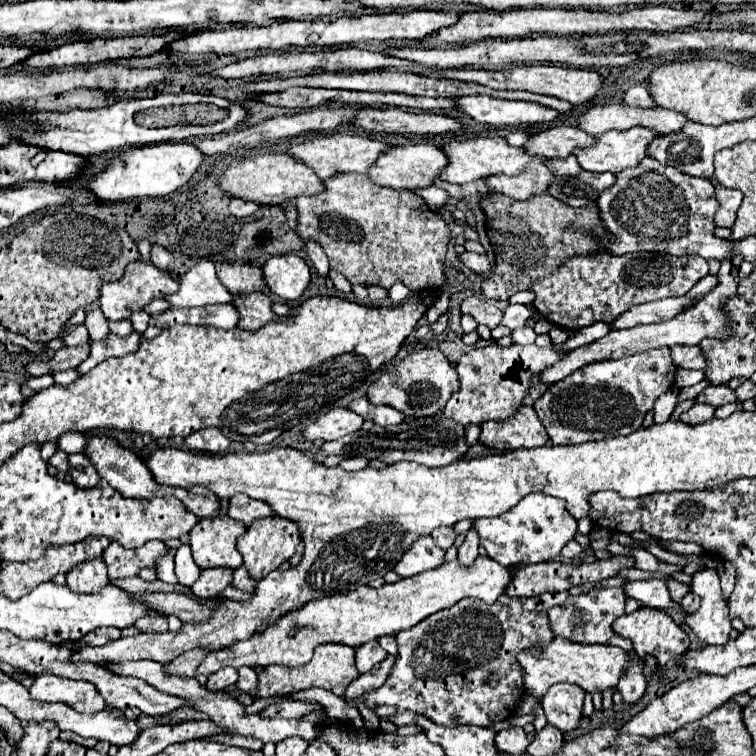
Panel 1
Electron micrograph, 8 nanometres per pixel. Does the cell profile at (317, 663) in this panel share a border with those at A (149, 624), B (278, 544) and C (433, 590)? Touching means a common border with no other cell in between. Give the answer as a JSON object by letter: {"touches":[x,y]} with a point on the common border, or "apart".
{"A":"apart","B":"apart","C":{"touches":[312,655]}}

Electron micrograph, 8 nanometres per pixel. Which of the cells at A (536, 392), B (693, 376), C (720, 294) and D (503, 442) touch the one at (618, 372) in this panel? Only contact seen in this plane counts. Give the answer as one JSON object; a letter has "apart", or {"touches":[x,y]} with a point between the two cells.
{"A":{"touches":[542,394]},"B":{"touches":[674,376]},"C":{"touches":[612,359]},"D":{"touches":[542,423]}}

